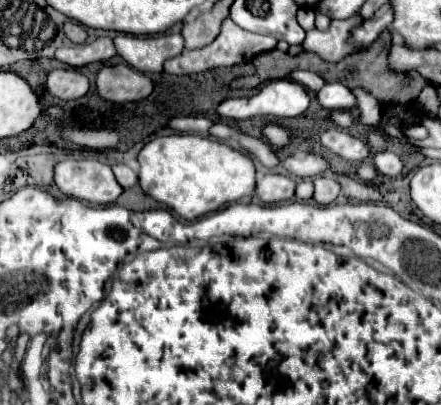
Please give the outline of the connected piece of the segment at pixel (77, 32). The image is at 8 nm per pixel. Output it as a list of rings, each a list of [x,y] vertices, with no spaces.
[[[67,20],[65,22],[65,34],[69,40],[73,40],[75,44],[83,44],[85,38],[87,38],[87,30],[83,24],[75,22],[75,20]]]

